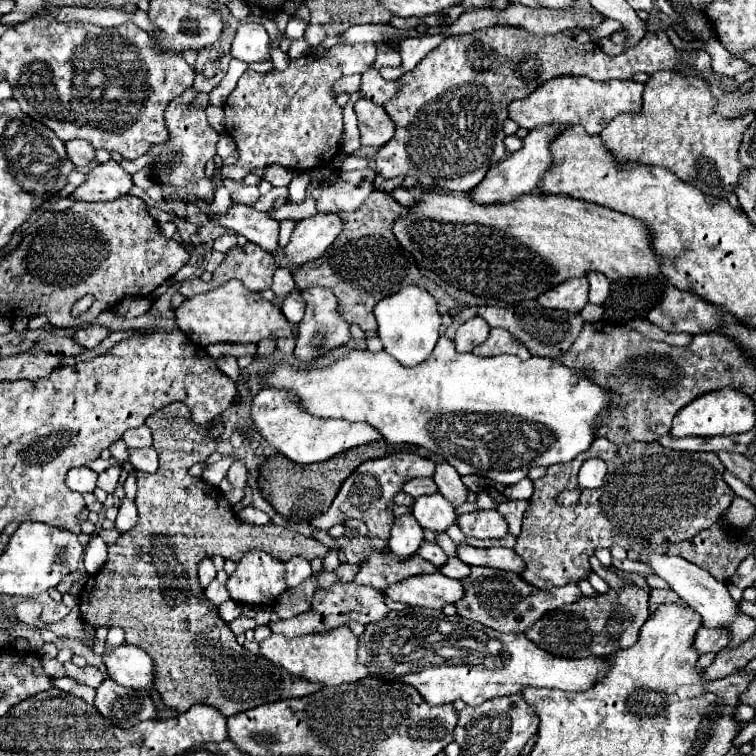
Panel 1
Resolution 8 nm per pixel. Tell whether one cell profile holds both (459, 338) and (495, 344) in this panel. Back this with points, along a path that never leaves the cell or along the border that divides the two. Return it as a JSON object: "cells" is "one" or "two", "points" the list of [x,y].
{"cells":"two","points":[[472,352],[474,350],[474,347],[477,347],[479,344],[484,343],[484,341],[488,339],[488,335],[491,328]]}

